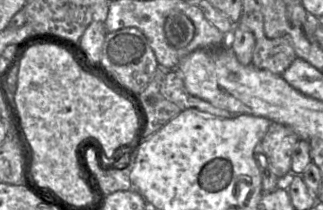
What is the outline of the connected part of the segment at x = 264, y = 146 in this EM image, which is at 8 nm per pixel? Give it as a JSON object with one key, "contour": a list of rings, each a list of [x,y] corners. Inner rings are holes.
{"contour":[[[272,122],[260,144],[255,149],[263,152],[278,177],[291,171],[292,154],[300,137],[289,126]]]}

